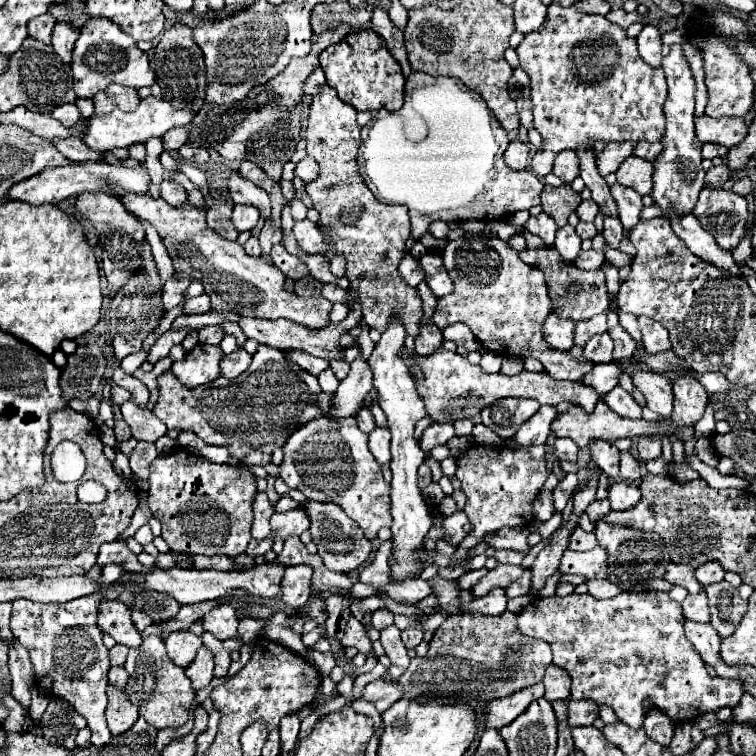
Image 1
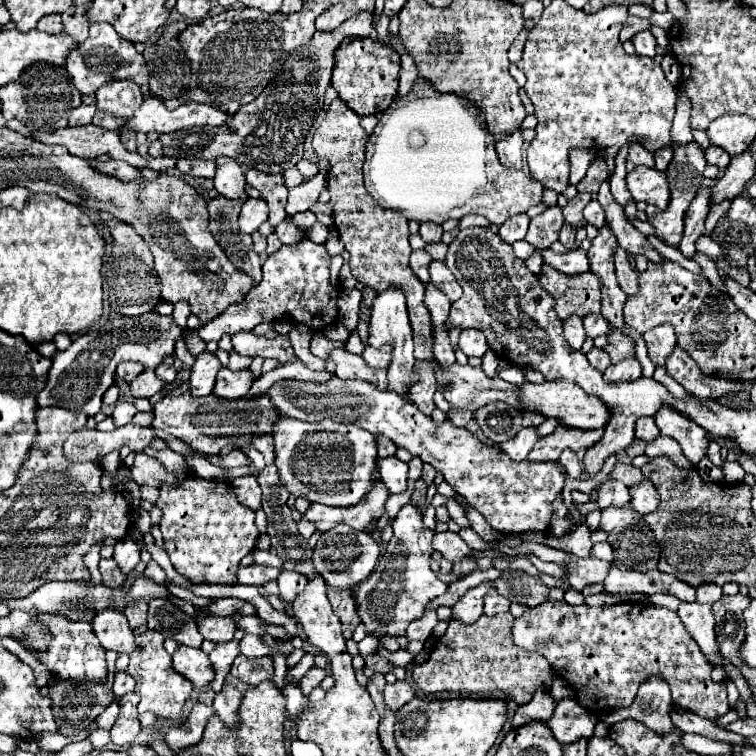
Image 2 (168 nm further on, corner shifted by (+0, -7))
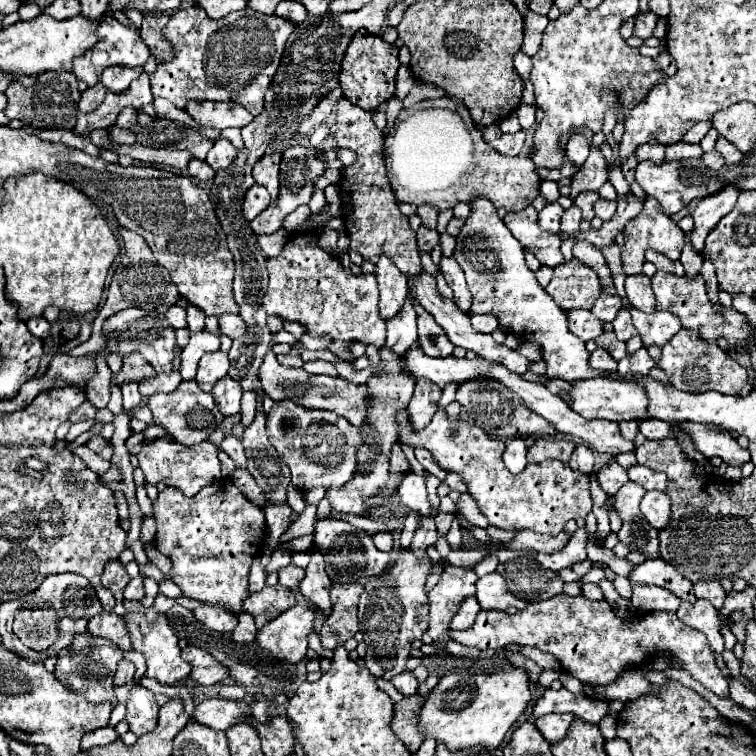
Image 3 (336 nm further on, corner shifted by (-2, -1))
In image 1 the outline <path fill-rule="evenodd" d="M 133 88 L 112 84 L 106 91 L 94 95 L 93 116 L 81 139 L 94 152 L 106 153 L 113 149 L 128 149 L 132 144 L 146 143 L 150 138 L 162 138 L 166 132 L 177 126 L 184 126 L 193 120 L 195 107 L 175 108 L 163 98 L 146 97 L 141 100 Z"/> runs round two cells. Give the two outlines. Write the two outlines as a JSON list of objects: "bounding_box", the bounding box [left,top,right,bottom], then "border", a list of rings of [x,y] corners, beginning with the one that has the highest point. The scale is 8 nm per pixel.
[{"bounding_box":[93,84,140,115],"border":[[[112,84],[106,91],[94,95],[93,115],[109,115],[116,109],[133,111],[140,105],[138,91],[133,88],[122,87],[120,84]]]},{"bounding_box":[81,97,197,153],"border":[[[146,97],[133,111],[116,109],[109,115],[91,116],[81,139],[94,152],[106,153],[113,149],[128,149],[132,144],[146,143],[150,138],[162,138],[177,126],[184,126],[197,114],[195,107],[175,108],[163,98]]]}]

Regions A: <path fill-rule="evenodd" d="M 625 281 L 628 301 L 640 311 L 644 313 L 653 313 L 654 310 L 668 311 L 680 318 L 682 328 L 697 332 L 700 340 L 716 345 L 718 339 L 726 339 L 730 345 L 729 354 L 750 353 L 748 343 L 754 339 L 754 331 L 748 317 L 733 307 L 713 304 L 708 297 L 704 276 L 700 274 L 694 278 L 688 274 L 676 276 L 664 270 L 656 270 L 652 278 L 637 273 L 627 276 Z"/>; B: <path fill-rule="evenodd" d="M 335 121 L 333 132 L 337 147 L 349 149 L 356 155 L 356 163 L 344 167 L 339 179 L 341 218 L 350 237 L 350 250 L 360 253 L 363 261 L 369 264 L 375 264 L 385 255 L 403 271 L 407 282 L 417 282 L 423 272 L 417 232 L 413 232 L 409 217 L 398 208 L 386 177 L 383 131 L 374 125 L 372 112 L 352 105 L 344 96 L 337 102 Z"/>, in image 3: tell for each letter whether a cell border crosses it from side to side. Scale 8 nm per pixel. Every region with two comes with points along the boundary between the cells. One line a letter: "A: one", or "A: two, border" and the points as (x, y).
A: two, border (651, 278), (650, 285), (655, 300), (655, 309)
B: one

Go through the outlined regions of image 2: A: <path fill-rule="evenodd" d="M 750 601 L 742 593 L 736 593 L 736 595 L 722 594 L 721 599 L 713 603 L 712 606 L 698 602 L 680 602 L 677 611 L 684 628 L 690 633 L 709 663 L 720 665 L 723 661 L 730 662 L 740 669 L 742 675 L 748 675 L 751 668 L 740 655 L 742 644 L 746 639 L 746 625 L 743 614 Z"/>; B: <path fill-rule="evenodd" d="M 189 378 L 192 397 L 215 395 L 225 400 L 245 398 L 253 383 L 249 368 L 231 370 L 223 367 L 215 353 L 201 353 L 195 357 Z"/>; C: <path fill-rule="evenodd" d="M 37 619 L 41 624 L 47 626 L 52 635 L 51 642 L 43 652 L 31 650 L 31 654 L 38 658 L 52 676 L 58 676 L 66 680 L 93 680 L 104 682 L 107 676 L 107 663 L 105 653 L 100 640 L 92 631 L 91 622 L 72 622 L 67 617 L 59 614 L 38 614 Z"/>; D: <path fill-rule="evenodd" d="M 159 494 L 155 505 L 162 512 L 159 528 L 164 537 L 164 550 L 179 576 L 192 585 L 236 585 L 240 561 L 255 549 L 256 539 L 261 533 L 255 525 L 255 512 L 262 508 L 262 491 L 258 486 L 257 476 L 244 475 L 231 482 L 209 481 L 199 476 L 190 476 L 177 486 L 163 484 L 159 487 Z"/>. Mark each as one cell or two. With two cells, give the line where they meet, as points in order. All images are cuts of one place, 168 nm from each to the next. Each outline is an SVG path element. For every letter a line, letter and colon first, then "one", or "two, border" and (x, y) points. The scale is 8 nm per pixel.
A: two, border (711, 606), (710, 609), (714, 618), (715, 639), (725, 660)
B: two, border (223, 367), (215, 375), (211, 393)
C: one
D: two, border (231, 482), (235, 497), (254, 512)

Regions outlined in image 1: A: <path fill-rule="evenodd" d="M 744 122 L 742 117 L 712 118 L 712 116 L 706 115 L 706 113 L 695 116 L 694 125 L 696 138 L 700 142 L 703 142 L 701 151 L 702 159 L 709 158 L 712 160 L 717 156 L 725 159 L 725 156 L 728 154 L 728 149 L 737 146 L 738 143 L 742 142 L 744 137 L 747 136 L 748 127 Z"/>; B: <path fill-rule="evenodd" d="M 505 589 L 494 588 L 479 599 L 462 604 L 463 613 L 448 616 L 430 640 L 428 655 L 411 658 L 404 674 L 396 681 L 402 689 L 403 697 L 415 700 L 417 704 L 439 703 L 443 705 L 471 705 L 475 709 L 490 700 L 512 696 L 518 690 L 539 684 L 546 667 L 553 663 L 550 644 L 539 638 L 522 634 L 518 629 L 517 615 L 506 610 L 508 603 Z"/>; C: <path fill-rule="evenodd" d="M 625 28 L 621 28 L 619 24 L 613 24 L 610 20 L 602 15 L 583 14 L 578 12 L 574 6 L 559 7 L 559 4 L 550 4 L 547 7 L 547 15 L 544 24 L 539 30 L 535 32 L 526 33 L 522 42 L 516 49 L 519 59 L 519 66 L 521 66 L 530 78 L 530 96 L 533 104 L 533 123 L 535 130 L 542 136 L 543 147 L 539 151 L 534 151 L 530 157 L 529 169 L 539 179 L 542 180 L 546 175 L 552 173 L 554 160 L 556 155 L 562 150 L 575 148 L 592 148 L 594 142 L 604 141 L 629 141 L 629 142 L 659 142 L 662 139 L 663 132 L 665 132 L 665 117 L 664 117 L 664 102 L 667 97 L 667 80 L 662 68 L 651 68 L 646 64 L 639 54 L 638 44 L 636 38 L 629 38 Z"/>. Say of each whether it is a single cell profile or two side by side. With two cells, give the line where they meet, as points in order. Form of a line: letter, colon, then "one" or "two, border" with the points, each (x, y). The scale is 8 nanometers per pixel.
A: two, border (703, 144), (707, 142), (719, 143), (728, 148)
B: two, border (505, 609), (499, 615), (483, 615), (478, 611), (464, 610)
C: one

